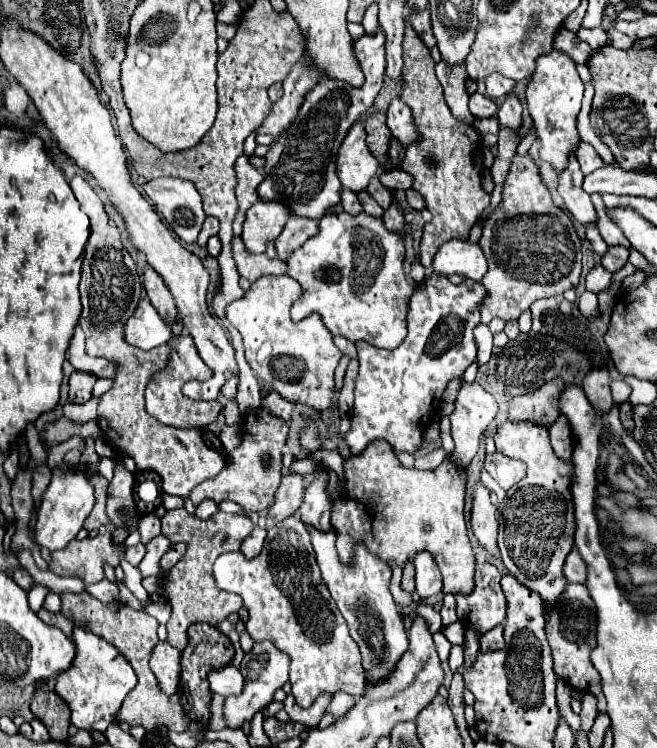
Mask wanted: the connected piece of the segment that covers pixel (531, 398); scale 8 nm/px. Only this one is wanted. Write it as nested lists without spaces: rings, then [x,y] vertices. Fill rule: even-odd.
[[[555,378],[529,394],[513,398],[509,406],[509,420],[511,422],[527,420],[537,426],[549,428],[559,416],[557,400],[563,388],[565,388],[565,382],[561,378]]]

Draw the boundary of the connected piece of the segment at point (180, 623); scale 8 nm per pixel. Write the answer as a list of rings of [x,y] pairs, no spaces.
[[[177,508],[167,510],[165,516],[161,518],[161,524],[165,538],[169,538],[171,542],[187,544],[187,554],[169,570],[169,582],[163,588],[163,596],[173,608],[171,620],[167,622],[167,642],[173,648],[183,650],[187,646],[187,628],[191,624],[195,622],[215,624],[243,608],[243,600],[239,598],[239,594],[225,592],[215,584],[213,564],[221,554],[235,552],[241,548],[243,538],[247,538],[247,534],[251,534],[253,530],[253,522],[245,514],[227,514],[227,512],[217,512],[211,518],[201,520],[197,516],[191,516],[185,508]]]

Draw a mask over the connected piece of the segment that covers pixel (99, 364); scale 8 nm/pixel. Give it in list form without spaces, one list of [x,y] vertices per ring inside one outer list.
[[[69,356],[71,364],[75,370],[83,370],[89,374],[95,374],[97,378],[113,378],[115,376],[115,366],[103,358],[89,358],[89,356]]]

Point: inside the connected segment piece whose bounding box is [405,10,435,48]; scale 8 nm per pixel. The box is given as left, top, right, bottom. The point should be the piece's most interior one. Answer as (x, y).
(420, 21)

